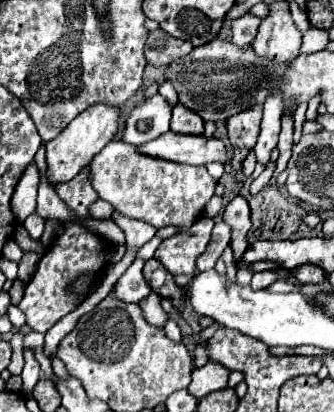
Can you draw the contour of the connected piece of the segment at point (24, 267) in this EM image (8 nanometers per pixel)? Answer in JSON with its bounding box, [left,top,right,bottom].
[17,252,39,284]

